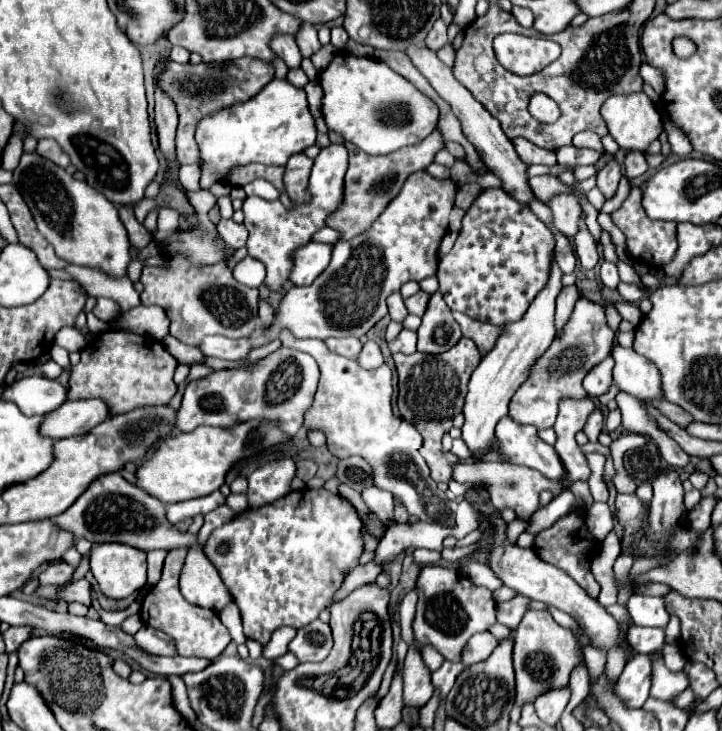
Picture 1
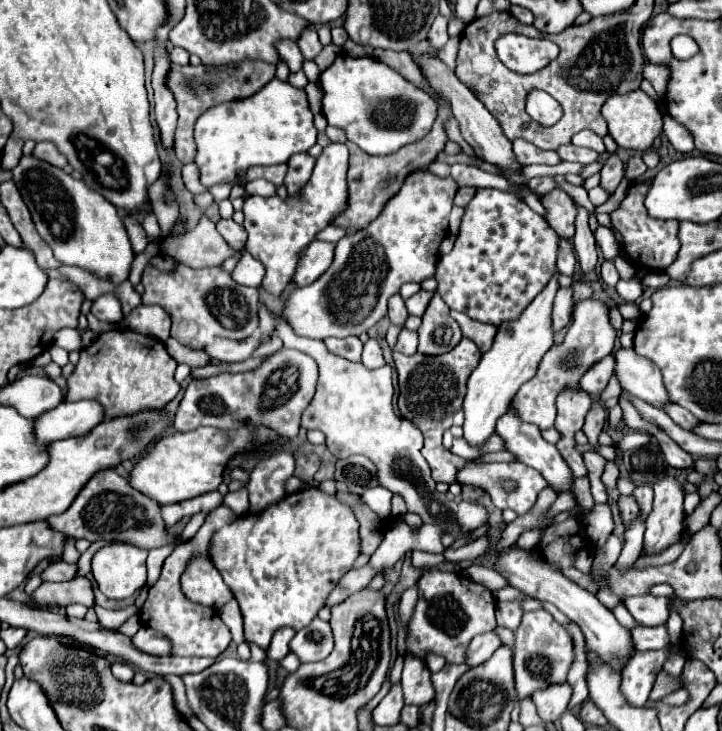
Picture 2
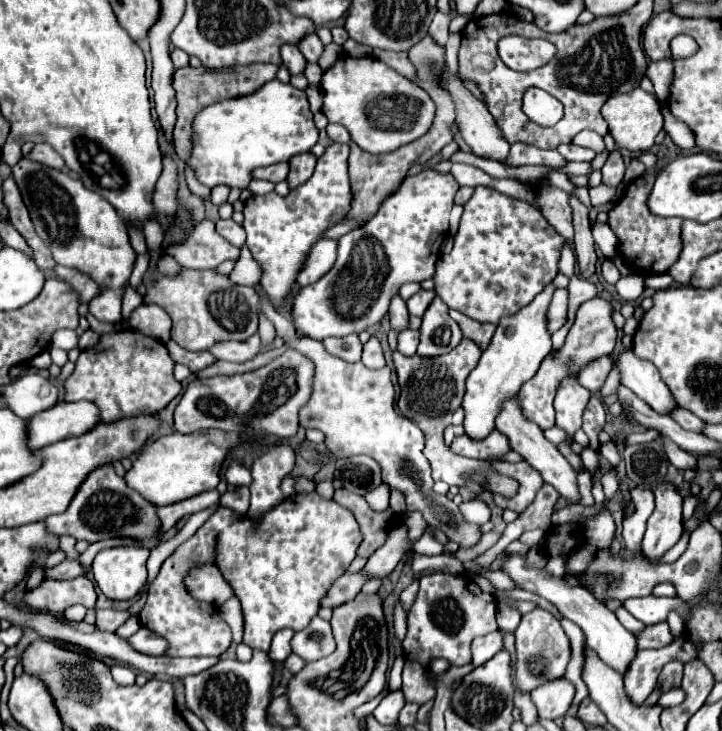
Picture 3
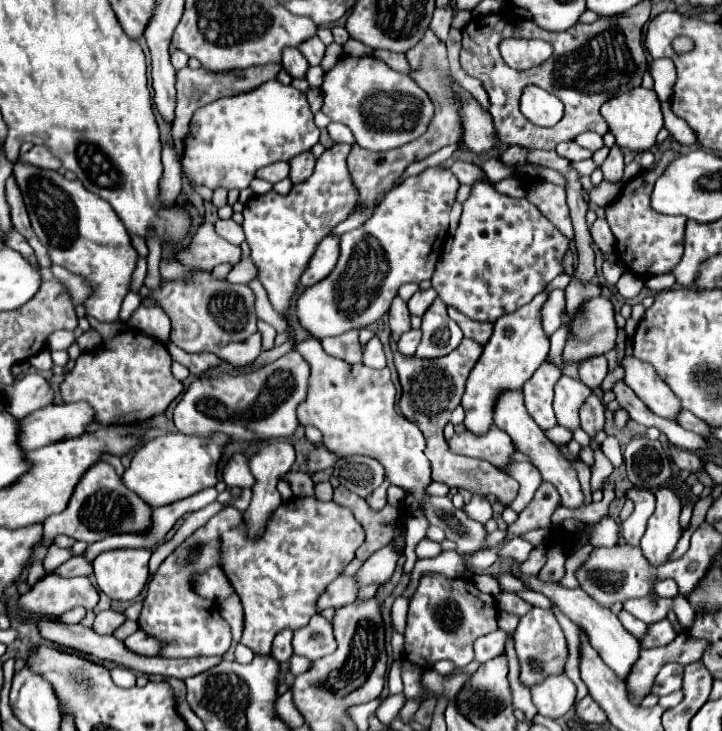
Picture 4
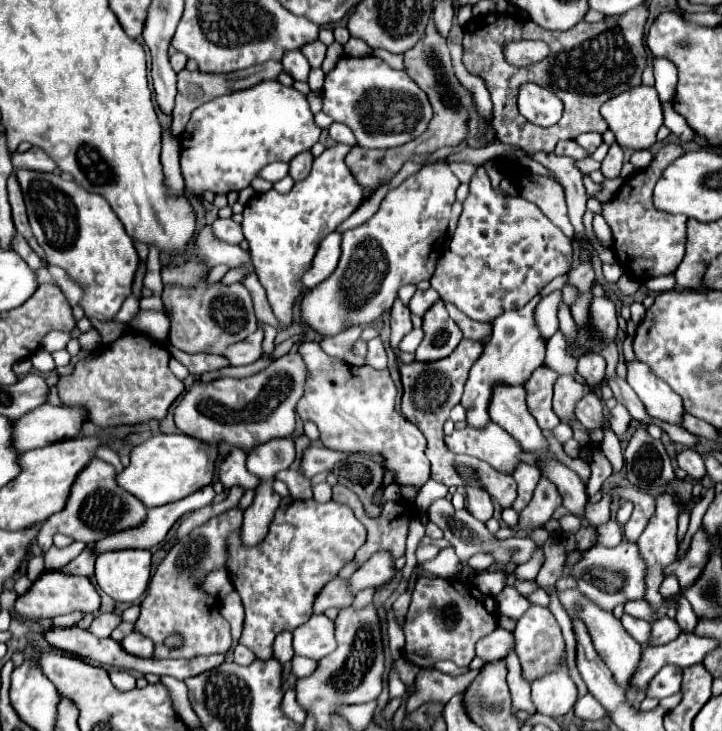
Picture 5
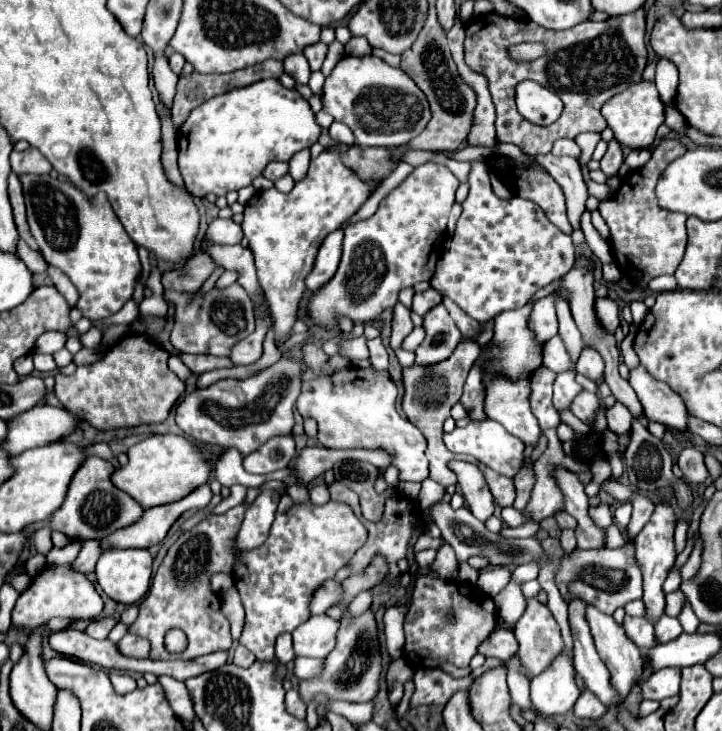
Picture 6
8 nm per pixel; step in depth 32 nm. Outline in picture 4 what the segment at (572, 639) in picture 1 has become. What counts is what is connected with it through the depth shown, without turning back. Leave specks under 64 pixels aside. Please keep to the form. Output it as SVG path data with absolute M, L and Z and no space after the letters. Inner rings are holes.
M534 606L528 614L520 618L520 624L514 632L514 642L516 642L516 654L520 662L520 682L528 688L534 684L542 682L544 678L552 674L562 674L568 658L568 644L564 638L564 632L552 614L552 610L542 610Z

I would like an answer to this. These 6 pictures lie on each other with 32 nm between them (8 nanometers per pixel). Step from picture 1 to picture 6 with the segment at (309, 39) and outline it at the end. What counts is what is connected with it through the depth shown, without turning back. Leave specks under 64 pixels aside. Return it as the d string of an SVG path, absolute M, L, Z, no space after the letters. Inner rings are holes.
M316 42L316 44L312 44L312 46L306 46L306 48L304 48L304 56L308 58L312 70L320 70L320 68L322 68L322 62L324 62L324 58L326 58L326 44Z

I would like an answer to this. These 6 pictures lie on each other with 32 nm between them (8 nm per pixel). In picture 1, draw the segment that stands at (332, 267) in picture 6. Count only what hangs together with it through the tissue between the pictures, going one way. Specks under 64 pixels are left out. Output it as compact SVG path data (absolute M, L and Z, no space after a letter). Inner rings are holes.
M308 242L306 246L300 246L300 250L292 252L294 266L288 280L296 286L312 284L314 278L318 278L326 270L330 258L332 258L332 244Z

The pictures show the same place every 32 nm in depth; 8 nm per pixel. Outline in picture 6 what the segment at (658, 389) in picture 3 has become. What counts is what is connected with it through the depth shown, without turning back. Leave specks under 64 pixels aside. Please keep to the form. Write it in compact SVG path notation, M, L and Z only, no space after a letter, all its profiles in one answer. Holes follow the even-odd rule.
M642 364L630 368L628 382L638 394L638 400L642 402L648 420L662 422L666 426L678 426L678 430L686 430L686 422L690 414L682 398L676 392L672 392L668 384L650 376Z

